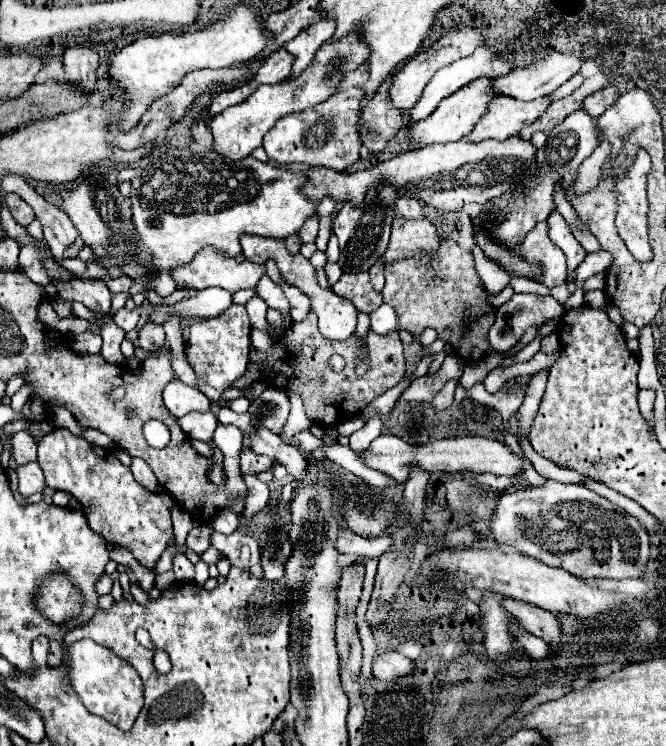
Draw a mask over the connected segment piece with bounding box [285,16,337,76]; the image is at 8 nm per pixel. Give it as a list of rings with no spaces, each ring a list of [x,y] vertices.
[[[323,16],[323,20],[309,24],[309,26],[307,26],[305,30],[301,30],[293,40],[289,40],[289,42],[285,44],[285,48],[287,48],[289,52],[293,52],[293,56],[295,56],[291,76],[301,74],[301,72],[305,70],[305,66],[311,64],[311,60],[313,60],[313,56],[315,56],[315,50],[317,50],[325,40],[329,40],[329,38],[333,36],[335,26],[337,26],[335,20]]]

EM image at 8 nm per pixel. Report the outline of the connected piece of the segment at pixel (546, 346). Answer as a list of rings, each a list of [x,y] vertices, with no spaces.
[[[549,334],[549,336],[545,336],[543,342],[541,342],[541,352],[545,352],[545,354],[553,354],[553,352],[557,352],[557,350],[561,350],[559,336],[557,336],[557,334]]]

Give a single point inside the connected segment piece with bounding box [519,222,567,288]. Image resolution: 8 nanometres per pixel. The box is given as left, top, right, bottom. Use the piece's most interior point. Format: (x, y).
(537, 246)

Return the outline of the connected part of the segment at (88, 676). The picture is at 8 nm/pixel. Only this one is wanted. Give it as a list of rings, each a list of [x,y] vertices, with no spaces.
[[[89,638],[79,640],[69,646],[69,678],[75,692],[81,696],[89,712],[103,716],[105,720],[129,730],[143,708],[143,682],[137,670],[123,658],[119,658],[111,648],[101,646]]]

